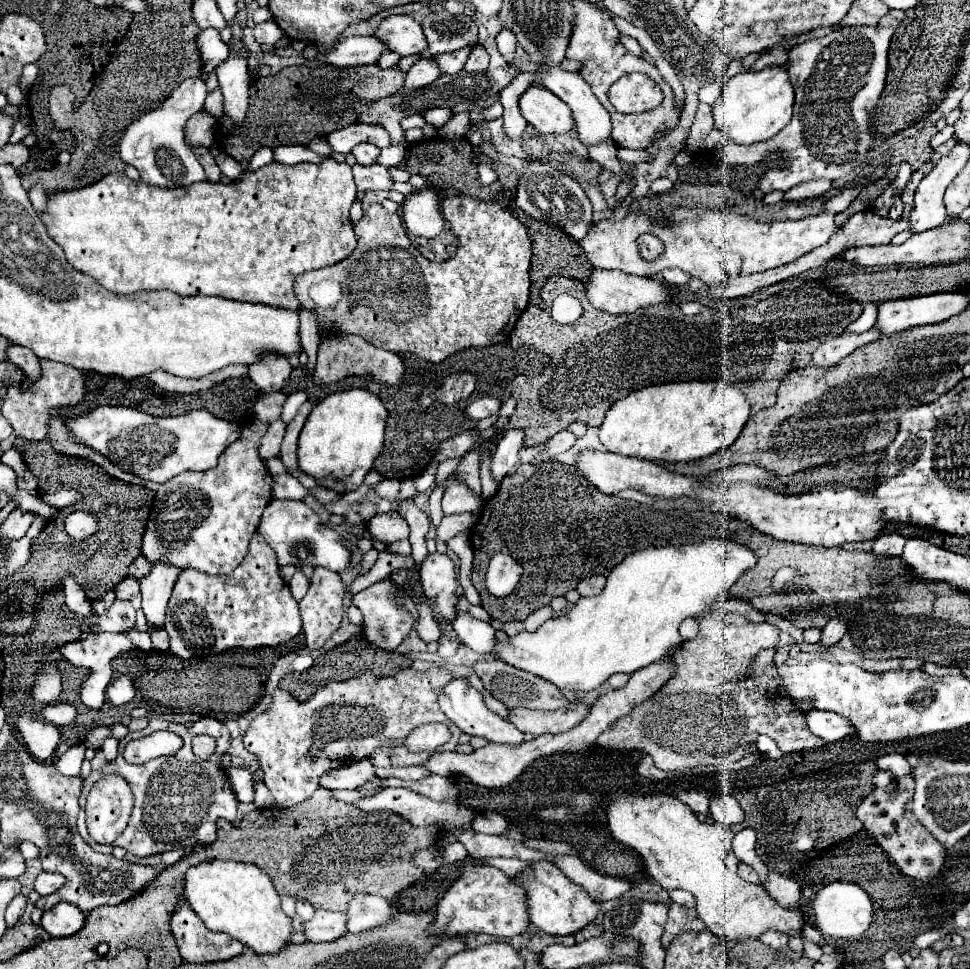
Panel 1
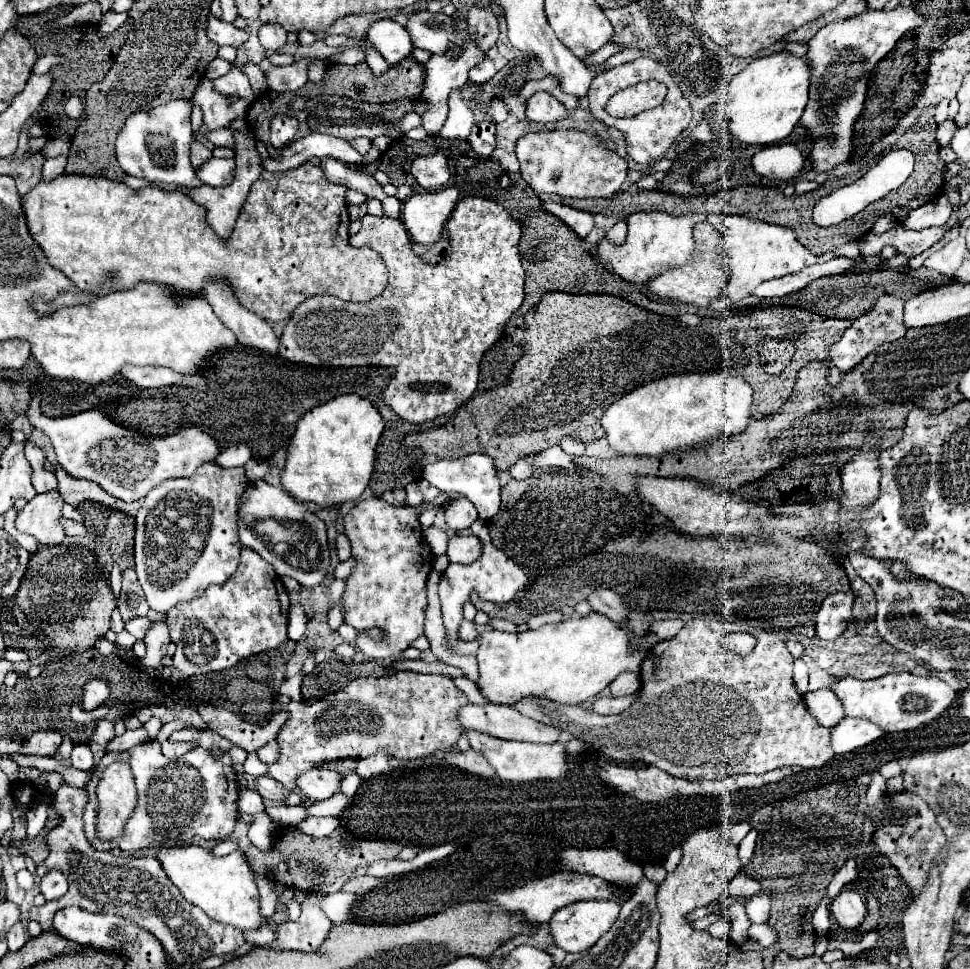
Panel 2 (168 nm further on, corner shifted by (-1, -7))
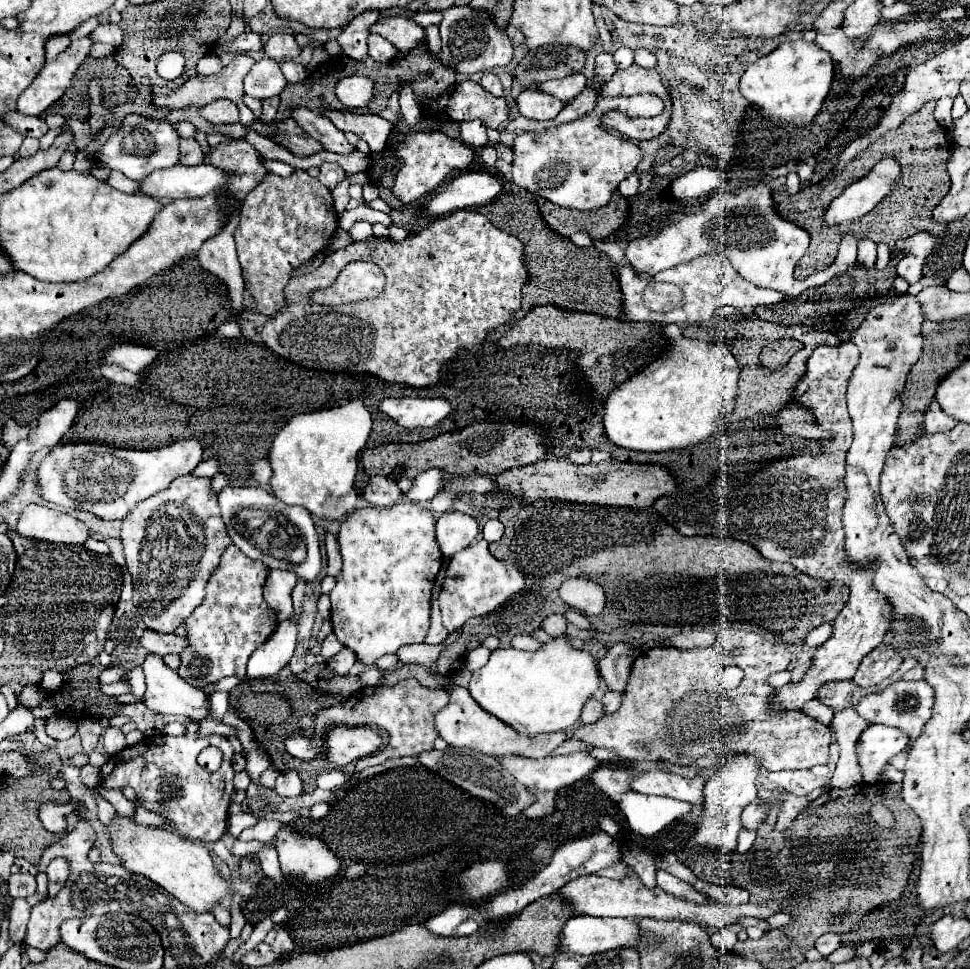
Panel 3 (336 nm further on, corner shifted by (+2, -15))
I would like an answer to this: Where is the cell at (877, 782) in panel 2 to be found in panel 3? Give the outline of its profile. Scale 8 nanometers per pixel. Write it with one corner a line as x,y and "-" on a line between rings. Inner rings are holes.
869,725
857,741
857,759
861,765
861,775
865,783
879,783
881,769
889,763
893,755
903,751
909,737
895,727

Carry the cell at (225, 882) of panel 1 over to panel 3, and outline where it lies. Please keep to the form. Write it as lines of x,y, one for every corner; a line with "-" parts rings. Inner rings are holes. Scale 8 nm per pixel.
131,817
113,823
109,827
109,837
113,841
113,851
123,859
129,871
145,875
197,913
209,913
215,905
221,905
225,897
231,897
229,883
221,877
209,851
199,841
179,837
165,829
135,825

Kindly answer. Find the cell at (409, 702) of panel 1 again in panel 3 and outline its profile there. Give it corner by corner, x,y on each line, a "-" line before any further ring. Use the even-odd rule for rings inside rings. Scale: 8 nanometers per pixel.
403,679
403,681
399,681
399,683
395,683
395,685
391,685
391,687
387,687
387,685
377,685
377,687
365,687
365,689
359,689
357,693
355,693
355,697
349,697
345,703
341,703
341,705
335,705
335,707
329,707
329,709
321,709
315,717
314,727
313,727
313,735
311,737
306,737
304,733
293,734
293,735
303,735
305,739
309,739
311,741
311,745
313,745
313,755
309,755
309,759
301,759
303,761
309,761
317,757
322,752
323,749
323,739
325,739
325,733
333,727
333,725
347,725
347,727
371,727
371,725
375,725
375,727
379,727
379,729
385,729
387,733
389,733
389,743
387,743
387,747
385,747
385,751
377,751
377,753
373,753
367,757
361,758
356,762
355,772
360,772
362,769
366,767
374,766
383,763
383,761
389,761
389,759
399,759
399,757
409,757
409,755
419,755
421,751
431,751
433,749
433,743
435,743
435,739
439,737
439,733
437,733
437,729
435,729
435,715
437,715
437,711
439,709
443,709
445,705
449,703
449,693
447,691
443,691
443,689
429,689
429,687
423,687
417,679

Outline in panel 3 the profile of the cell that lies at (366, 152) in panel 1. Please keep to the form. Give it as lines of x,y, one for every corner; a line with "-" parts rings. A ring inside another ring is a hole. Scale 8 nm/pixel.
293,109
293,119
317,141
323,143
327,151
347,155
357,151
355,145
351,145
343,131
339,131
325,115
315,115
309,109

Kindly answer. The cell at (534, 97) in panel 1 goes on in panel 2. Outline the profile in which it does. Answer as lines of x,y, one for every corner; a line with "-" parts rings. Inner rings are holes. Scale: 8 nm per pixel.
534,93
526,101
526,117
536,123
556,123
564,119
566,107
550,93

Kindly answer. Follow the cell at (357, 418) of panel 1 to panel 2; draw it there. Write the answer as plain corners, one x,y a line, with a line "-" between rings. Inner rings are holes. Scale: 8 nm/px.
340,395
306,411
286,447
286,465
280,471
282,487
292,497
312,501
320,507
344,505
358,499
370,483
382,429
384,421
380,413
360,395

